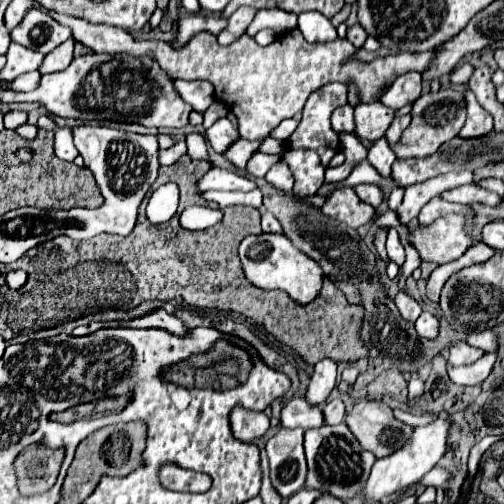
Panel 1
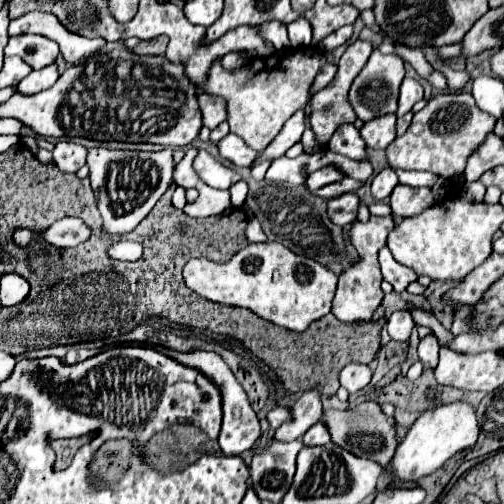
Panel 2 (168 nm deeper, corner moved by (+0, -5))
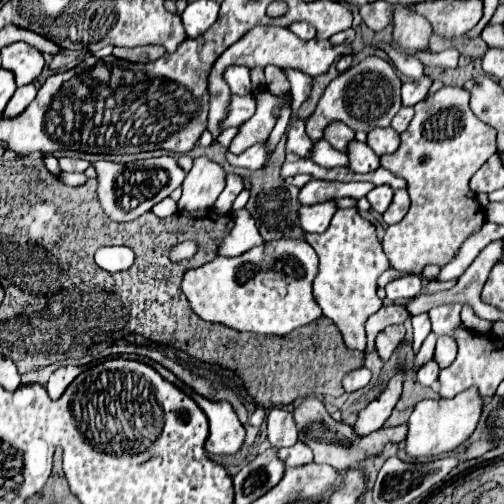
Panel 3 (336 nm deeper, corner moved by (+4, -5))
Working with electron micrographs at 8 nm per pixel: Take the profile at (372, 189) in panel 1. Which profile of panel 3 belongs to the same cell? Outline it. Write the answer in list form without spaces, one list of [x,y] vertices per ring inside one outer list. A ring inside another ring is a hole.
[[[328,200],[324,204],[314,204],[314,206],[304,206],[300,208],[300,228],[306,232],[324,232],[328,224],[332,222],[332,212],[336,212],[338,206],[336,202]]]

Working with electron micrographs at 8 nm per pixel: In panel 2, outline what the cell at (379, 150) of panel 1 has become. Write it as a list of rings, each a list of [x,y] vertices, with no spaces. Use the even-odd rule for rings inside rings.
[[[386,168],[380,174],[376,174],[374,180],[372,180],[372,196],[378,202],[382,202],[382,200],[386,200],[392,194],[396,184],[398,184],[398,176],[394,174],[392,168]]]

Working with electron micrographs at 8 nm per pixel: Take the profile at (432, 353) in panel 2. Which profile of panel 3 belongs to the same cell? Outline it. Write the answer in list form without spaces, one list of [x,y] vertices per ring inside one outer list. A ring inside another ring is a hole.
[[[432,358],[432,360],[428,360],[424,366],[420,366],[420,370],[418,370],[418,382],[422,384],[422,386],[432,386],[434,382],[436,382],[436,378],[438,378],[438,362]]]

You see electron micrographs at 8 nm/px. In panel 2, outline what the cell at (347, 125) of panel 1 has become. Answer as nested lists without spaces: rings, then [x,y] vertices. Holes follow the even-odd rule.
[[[342,124],[332,140],[328,142],[328,148],[336,154],[342,154],[342,156],[348,156],[352,160],[366,160],[366,144],[360,136],[360,132],[352,126],[352,124]]]

